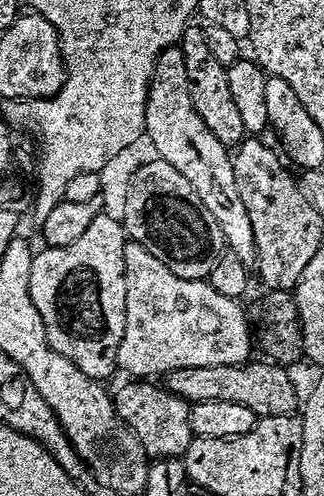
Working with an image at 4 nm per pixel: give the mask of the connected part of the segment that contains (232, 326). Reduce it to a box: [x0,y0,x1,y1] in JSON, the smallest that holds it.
[117,240,255,379]

